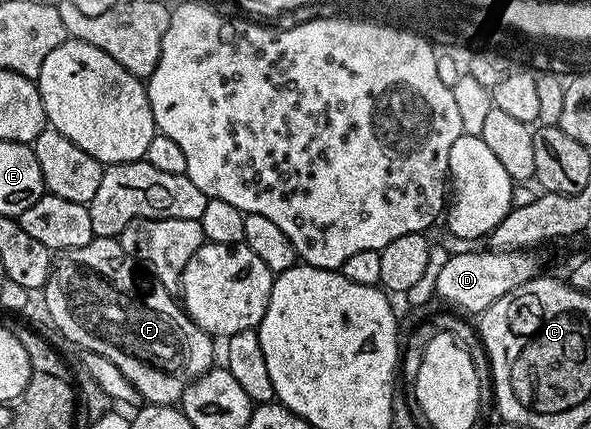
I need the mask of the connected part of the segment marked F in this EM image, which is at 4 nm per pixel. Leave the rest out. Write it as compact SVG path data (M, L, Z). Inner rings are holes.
M96 237L80 249L68 249L57 252L50 268L50 279L44 288L46 311L58 331L70 343L75 343L82 351L94 348L94 339L102 345L108 345L120 351L126 359L132 359L144 367L144 373L138 375L136 389L146 403L165 403L174 405L181 400L188 385L201 377L204 372L215 366L215 340L204 329L200 329L190 320L181 302L159 279L155 279L149 270L138 271L139 264L135 256L129 255L114 237ZM110 287L116 287L116 293L110 295Z

